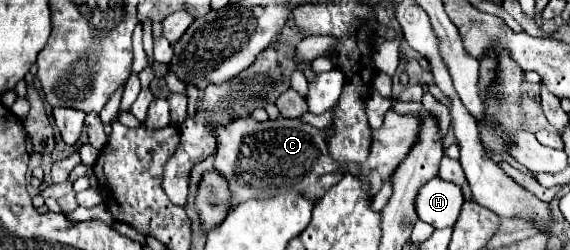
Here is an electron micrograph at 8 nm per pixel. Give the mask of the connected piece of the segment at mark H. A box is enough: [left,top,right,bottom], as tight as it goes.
[415,176,463,228]

